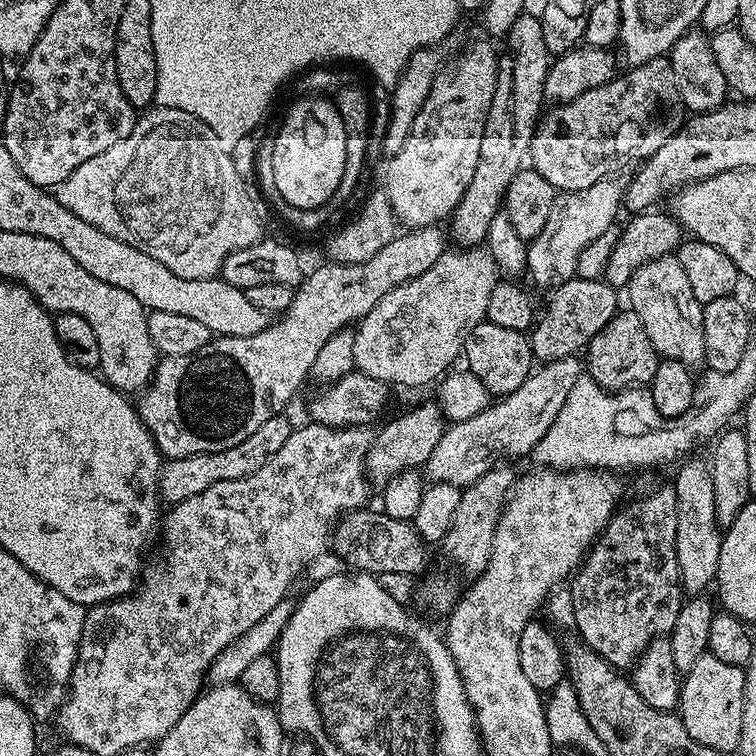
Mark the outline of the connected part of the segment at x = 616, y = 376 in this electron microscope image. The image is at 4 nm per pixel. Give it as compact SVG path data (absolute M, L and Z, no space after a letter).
M631 310L617 311L613 320L589 342L587 356L587 375L607 392L622 392L626 388L651 385L654 370L658 370L661 362L661 357L657 356L650 338L646 338L646 326L642 326L638 314Z

